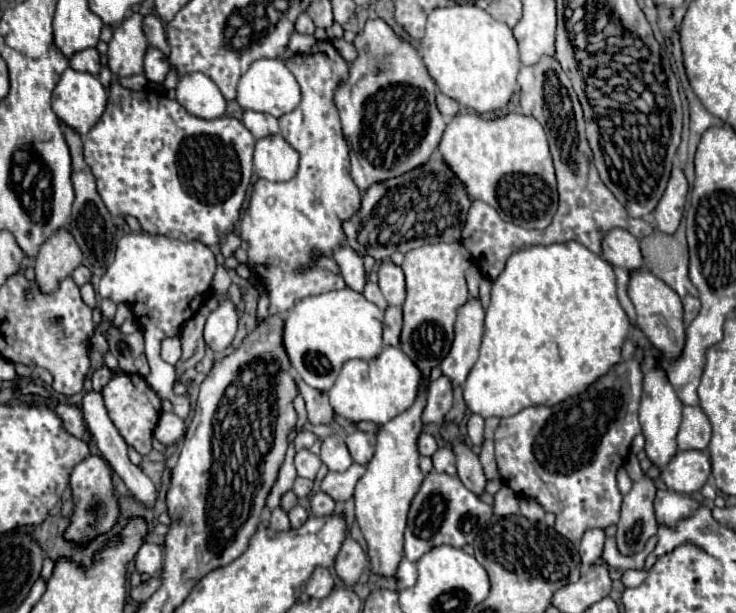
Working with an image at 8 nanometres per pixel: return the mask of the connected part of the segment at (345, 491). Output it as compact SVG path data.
M353 463L343 473L329 471L327 477L321 481L321 491L325 491L333 501L347 501L353 497L353 489L363 473L365 473L365 467L359 463Z

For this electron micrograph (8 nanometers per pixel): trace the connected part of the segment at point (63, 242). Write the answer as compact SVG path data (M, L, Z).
M59 227L39 249L35 259L35 281L41 291L51 293L57 289L59 281L69 277L75 267L83 263L81 249L67 227Z

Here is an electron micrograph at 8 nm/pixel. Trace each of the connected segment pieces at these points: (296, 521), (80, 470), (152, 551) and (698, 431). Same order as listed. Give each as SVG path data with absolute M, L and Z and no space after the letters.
M295 505L295 507L289 511L289 519L291 519L291 527L297 529L297 527L301 527L301 525L307 521L307 511L305 511L301 505Z
M89 455L87 459L83 459L71 473L71 489L73 489L73 497L75 497L77 505L75 505L71 525L67 527L65 539L85 545L95 535L101 535L107 529L111 529L119 515L119 505L113 495L115 487L111 483L111 471L109 471L107 463L97 455Z
M143 543L135 555L135 569L143 575L157 575L163 565L163 549L155 543Z
M683 407L683 421L677 435L677 445L681 451L685 449L707 449L711 439L711 423L701 407Z

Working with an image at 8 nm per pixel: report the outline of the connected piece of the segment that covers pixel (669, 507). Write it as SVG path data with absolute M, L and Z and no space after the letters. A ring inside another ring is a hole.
M657 491L655 515L659 525L675 525L679 519L689 517L695 507L699 507L699 503L683 493Z

